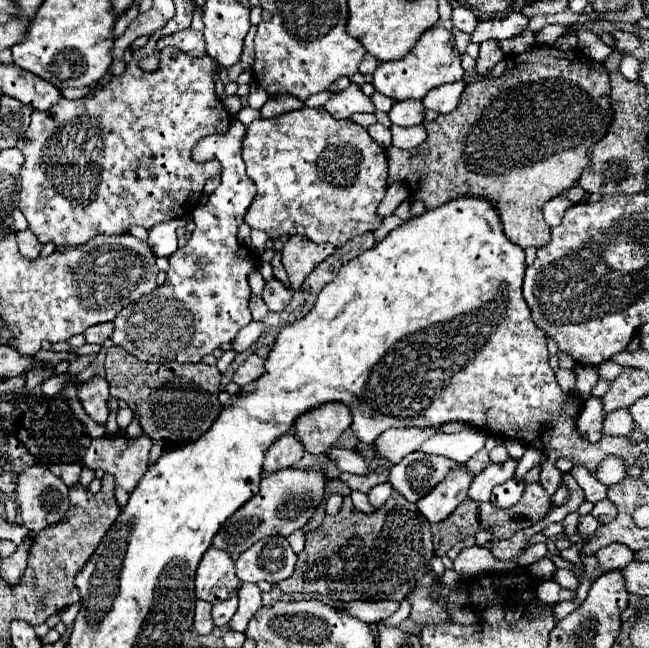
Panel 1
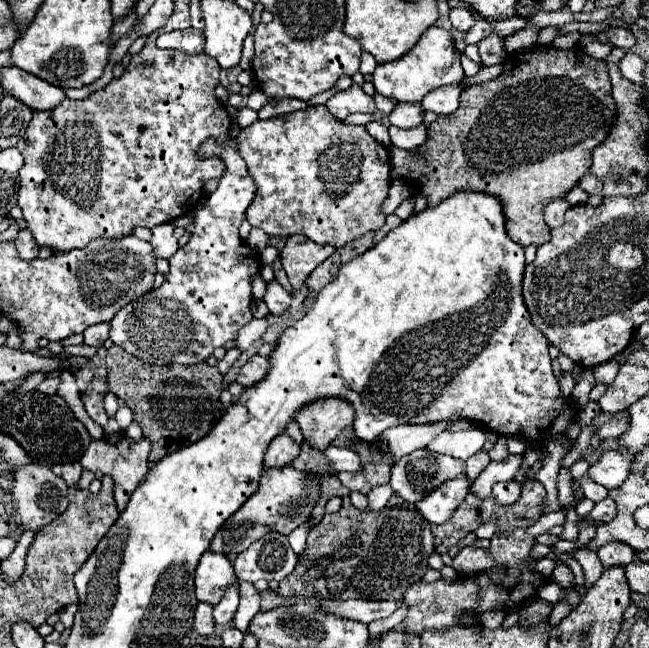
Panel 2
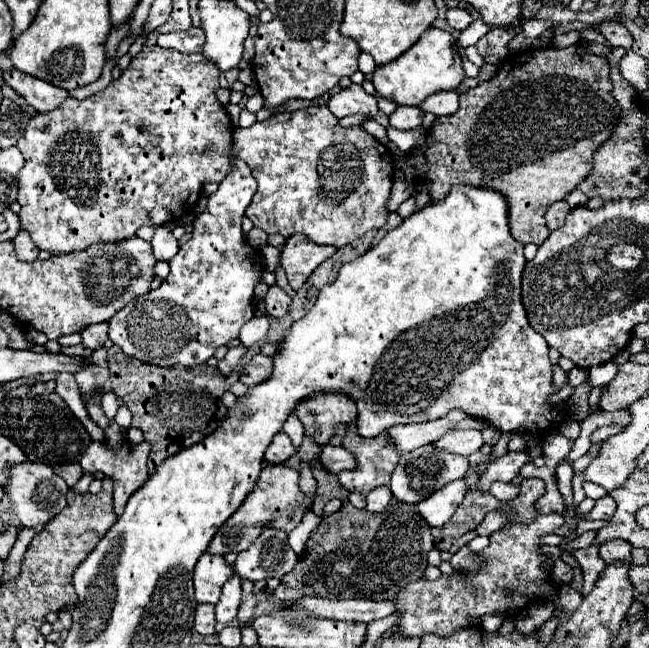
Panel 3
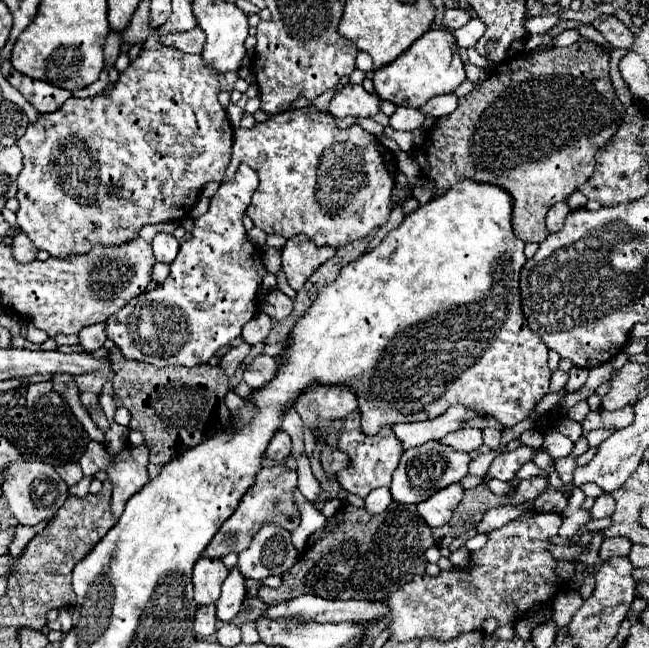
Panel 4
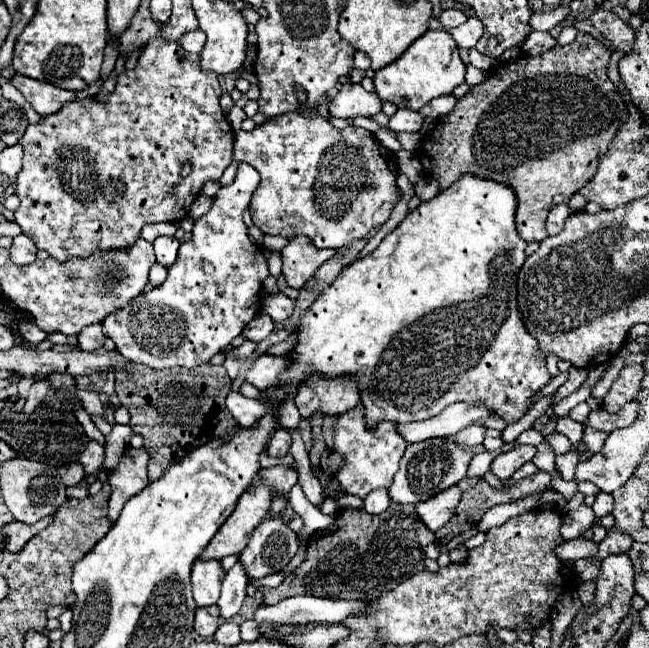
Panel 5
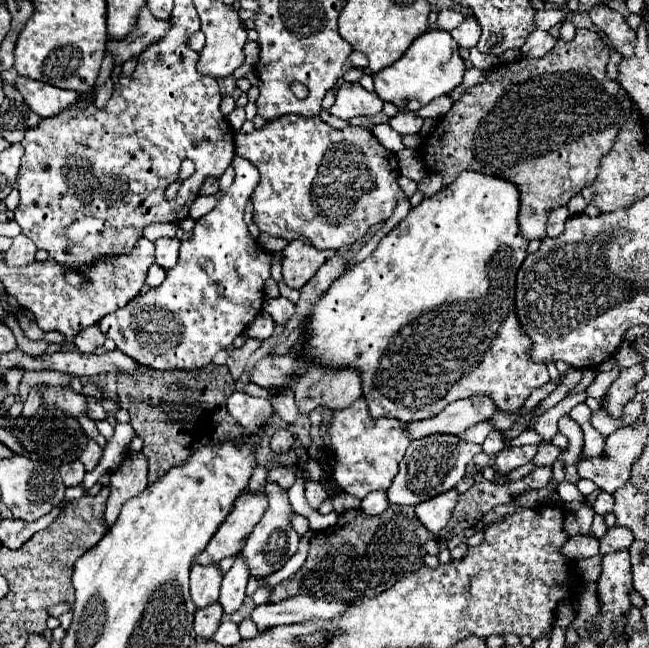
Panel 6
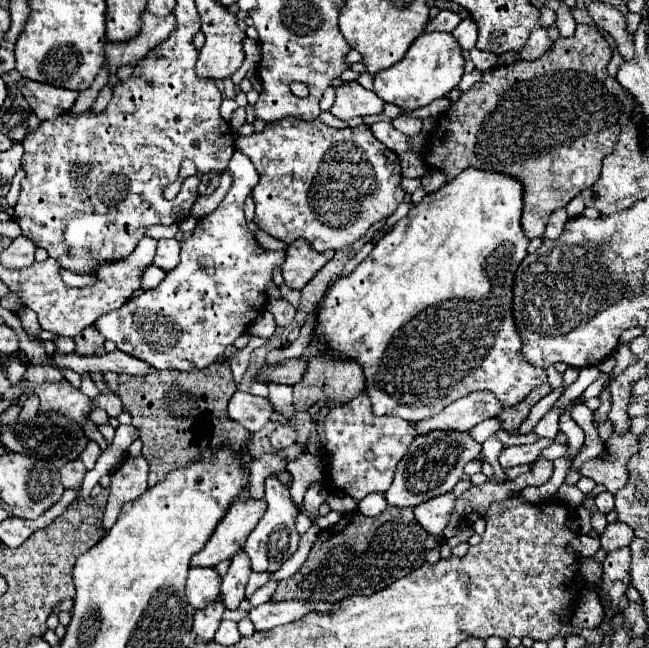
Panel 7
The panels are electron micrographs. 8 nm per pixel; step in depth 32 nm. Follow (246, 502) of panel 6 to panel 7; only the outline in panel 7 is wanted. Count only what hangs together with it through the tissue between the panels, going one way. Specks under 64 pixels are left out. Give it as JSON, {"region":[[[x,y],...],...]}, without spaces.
{"region":[[[234,500],[224,520],[216,526],[208,544],[192,556],[190,566],[216,566],[244,548],[244,540],[266,512],[266,500]]]}

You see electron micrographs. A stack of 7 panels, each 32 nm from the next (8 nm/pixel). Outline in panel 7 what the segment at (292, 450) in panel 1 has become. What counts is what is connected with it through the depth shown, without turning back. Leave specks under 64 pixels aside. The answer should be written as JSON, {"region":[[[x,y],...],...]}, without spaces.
{"region":[[[282,424],[282,426],[278,426],[274,430],[270,440],[272,440],[274,450],[284,450],[284,448],[288,448],[288,446],[292,446],[296,442],[296,432],[292,430],[290,424]]]}

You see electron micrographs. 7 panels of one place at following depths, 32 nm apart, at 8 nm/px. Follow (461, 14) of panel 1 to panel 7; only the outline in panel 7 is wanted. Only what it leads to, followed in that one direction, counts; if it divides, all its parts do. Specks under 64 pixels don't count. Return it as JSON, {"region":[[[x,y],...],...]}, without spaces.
{"region":[[[440,10],[440,14],[426,24],[426,32],[434,32],[434,30],[442,30],[442,32],[452,32],[458,24],[462,22],[462,16],[450,10]]]}

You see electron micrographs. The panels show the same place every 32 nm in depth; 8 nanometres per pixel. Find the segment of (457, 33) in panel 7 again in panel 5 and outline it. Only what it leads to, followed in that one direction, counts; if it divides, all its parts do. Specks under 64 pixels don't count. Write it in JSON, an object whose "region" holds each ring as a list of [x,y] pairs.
{"region":[[[468,18],[468,22],[464,22],[458,28],[452,28],[450,34],[456,40],[456,44],[460,48],[474,48],[476,40],[482,36],[484,32],[484,24],[478,18]]]}

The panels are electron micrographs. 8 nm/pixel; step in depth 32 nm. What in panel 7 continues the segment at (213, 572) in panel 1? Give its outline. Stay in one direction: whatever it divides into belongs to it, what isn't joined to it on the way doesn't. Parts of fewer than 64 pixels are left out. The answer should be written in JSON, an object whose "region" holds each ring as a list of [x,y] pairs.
{"region":[[[190,568],[186,584],[190,604],[194,608],[206,608],[210,602],[218,600],[220,582],[222,578],[218,576],[216,568]]]}

